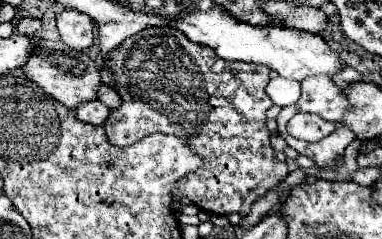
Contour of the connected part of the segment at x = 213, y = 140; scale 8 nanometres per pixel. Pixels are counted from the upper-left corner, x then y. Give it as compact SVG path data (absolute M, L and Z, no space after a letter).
M169 25L143 29L141 33L123 41L123 45L111 51L109 57L117 81L117 93L121 95L123 105L111 111L109 119L105 121L107 139L113 145L123 147L133 145L135 141L151 133L167 133L179 137L181 141L187 141L203 161L197 171L189 173L177 183L173 191L177 199L189 197L191 203L211 215L239 213L241 217L245 217L257 197L261 197L287 177L287 165L275 159L265 125L265 111L273 105L273 101L265 93L271 69L267 69L265 65L219 61L219 57L215 57L211 49L187 41L183 33L171 29Z

